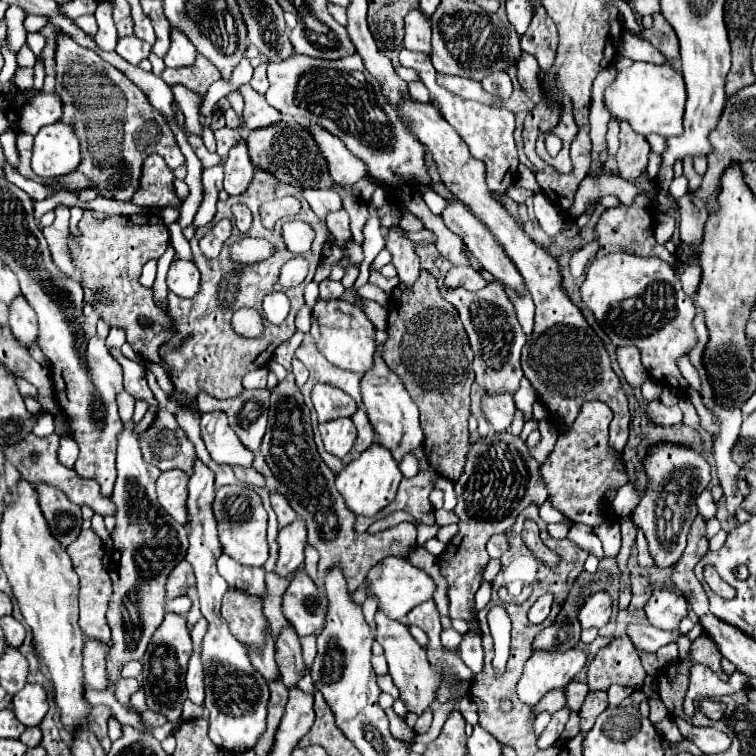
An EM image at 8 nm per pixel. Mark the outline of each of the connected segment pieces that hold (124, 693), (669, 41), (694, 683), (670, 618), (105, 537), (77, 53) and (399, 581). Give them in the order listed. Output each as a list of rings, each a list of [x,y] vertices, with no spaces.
[[[120,679],[118,685],[116,685],[116,699],[120,701],[120,705],[124,705],[124,709],[128,709],[130,705],[130,697],[142,689],[142,683],[136,681],[136,679]]]
[[[654,13],[652,17],[654,17],[654,25],[648,31],[636,35],[648,39],[670,63],[678,63],[680,53],[678,53],[678,39],[674,29],[670,27],[670,23],[664,19],[662,13]]]
[[[692,665],[690,669],[690,687],[686,693],[686,715],[694,715],[694,703],[698,699],[716,699],[722,695],[730,695],[736,693],[740,689],[744,689],[748,683],[748,677],[740,671],[734,671],[732,677],[728,681],[722,681],[714,671],[710,671],[704,665]]]
[[[654,589],[650,601],[646,603],[646,617],[654,627],[674,631],[680,621],[688,615],[688,603],[682,595],[666,589]]]
[[[94,513],[94,517],[92,517],[92,529],[102,537],[102,541],[104,541],[104,545],[106,545],[106,549],[110,551],[110,549],[112,549],[112,539],[110,539],[110,535],[108,535],[106,527],[104,527],[104,517],[102,517],[102,515]]]
[[[60,33],[56,39],[54,95],[58,95],[62,101],[60,121],[74,129],[82,151],[78,169],[60,177],[60,183],[68,191],[76,193],[84,187],[94,187],[104,197],[130,201],[138,187],[144,157],[158,153],[162,159],[166,159],[170,169],[186,163],[166,117],[150,105],[146,95],[118,69],[102,61],[94,51],[88,51],[76,41],[68,39],[64,33]]]
[[[400,557],[382,559],[376,567],[372,567],[372,571],[368,573],[366,579],[370,583],[370,595],[378,597],[378,607],[384,609],[384,613],[392,619],[406,617],[412,607],[432,599],[432,595],[436,591],[436,583],[424,569],[412,565],[408,559],[400,559]]]

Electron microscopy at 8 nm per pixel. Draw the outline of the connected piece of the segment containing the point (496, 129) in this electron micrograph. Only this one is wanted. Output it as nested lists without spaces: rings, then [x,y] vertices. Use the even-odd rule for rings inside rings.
[[[402,49],[400,51],[400,63],[406,67],[412,67],[420,73],[422,83],[428,87],[430,97],[438,99],[440,103],[440,111],[442,117],[456,129],[456,133],[468,143],[470,153],[484,161],[486,165],[486,179],[488,179],[488,187],[492,187],[494,193],[504,193],[510,185],[516,183],[518,179],[518,159],[515,141],[513,138],[514,133],[514,113],[504,109],[504,107],[488,107],[484,103],[478,101],[464,101],[452,93],[448,93],[446,89],[436,85],[436,69],[432,67],[430,55],[420,53],[420,51],[410,51],[410,49]]]

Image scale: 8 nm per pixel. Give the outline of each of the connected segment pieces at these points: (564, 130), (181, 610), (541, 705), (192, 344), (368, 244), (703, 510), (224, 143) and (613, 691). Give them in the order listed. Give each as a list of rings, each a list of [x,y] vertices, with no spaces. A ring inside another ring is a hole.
[[[564,95],[562,103],[564,103],[564,113],[562,113],[560,123],[554,129],[554,135],[558,135],[564,141],[564,149],[566,149],[566,147],[570,147],[572,139],[576,139],[578,125],[574,121],[574,113],[572,113],[572,99],[568,95]]]
[[[182,595],[182,597],[176,597],[176,599],[172,599],[172,601],[168,603],[166,611],[172,611],[172,613],[178,613],[178,615],[186,617],[186,613],[190,611],[190,607],[192,607],[192,601],[190,601],[190,597],[188,597],[188,595]]]
[[[555,689],[549,691],[545,696],[540,700],[540,702],[534,708],[534,716],[537,716],[538,713],[542,711],[548,711],[550,715],[555,713],[564,707],[566,703],[566,698],[563,689]]]
[[[254,169],[254,179],[252,179],[252,183],[248,185],[248,189],[244,193],[240,193],[236,197],[230,197],[228,201],[220,201],[218,203],[218,211],[216,213],[228,213],[230,203],[238,203],[240,201],[240,203],[248,205],[252,215],[254,215],[254,225],[252,225],[250,233],[246,233],[246,235],[240,233],[238,229],[234,229],[230,241],[226,241],[222,253],[216,259],[206,259],[200,253],[198,239],[204,235],[204,227],[198,227],[196,235],[190,239],[190,245],[192,245],[192,251],[194,251],[194,263],[196,263],[196,267],[200,267],[200,273],[202,273],[200,293],[194,299],[180,299],[171,291],[168,292],[168,313],[170,313],[170,317],[176,323],[176,335],[168,343],[164,343],[164,347],[160,347],[162,349],[162,359],[170,367],[170,379],[172,379],[174,389],[176,389],[172,399],[176,399],[178,403],[186,403],[186,401],[194,399],[198,395],[198,391],[206,391],[206,393],[210,393],[216,399],[236,397],[242,391],[242,377],[248,371],[252,371],[252,369],[256,369],[256,367],[260,367],[264,363],[266,355],[260,355],[260,353],[264,353],[268,347],[270,347],[270,353],[272,353],[278,343],[290,339],[292,333],[296,331],[294,319],[296,319],[300,307],[304,305],[304,297],[302,297],[304,295],[304,285],[312,281],[314,271],[316,271],[316,267],[322,261],[322,249],[324,249],[324,243],[326,243],[328,233],[330,233],[328,227],[326,227],[326,221],[316,221],[314,223],[316,239],[312,243],[312,249],[308,253],[304,253],[306,261],[310,263],[310,271],[308,271],[308,277],[306,277],[306,281],[302,285],[298,285],[296,289],[290,289],[292,309],[290,309],[288,319],[282,325],[266,323],[264,333],[260,337],[256,337],[256,339],[242,337],[242,335],[238,335],[232,329],[232,315],[234,315],[234,311],[238,311],[242,307],[252,307],[252,309],[262,313],[262,299],[264,299],[264,295],[272,293],[272,291],[284,291],[278,285],[278,275],[280,275],[280,267],[290,259],[290,253],[284,249],[280,227],[274,227],[272,231],[266,229],[262,225],[262,219],[260,219],[260,213],[258,213],[260,203],[280,197],[278,185],[280,183],[274,179],[272,173],[268,173],[264,169],[260,169],[260,171]],[[242,237],[268,239],[274,245],[272,257],[268,257],[264,261],[258,261],[258,263],[252,263],[246,269],[234,269],[234,261],[230,259],[228,245],[240,241]]]
[[[370,209],[370,217],[368,217],[368,223],[364,227],[364,235],[366,235],[366,241],[362,245],[364,249],[364,261],[360,267],[370,267],[370,263],[374,261],[374,257],[384,249],[384,237],[380,233],[380,221],[378,221],[378,215],[374,213],[374,209]]]
[[[706,489],[706,491],[702,491],[702,493],[700,493],[700,499],[696,501],[696,505],[698,505],[698,513],[700,513],[700,515],[704,515],[706,519],[710,519],[712,515],[716,515],[718,505],[716,505],[716,501],[712,499],[710,489]]]
[[[228,127],[218,129],[214,135],[216,135],[216,145],[218,145],[216,153],[218,153],[222,159],[228,155],[228,149],[230,149],[230,147],[234,145],[234,141],[240,137],[240,133],[238,133],[236,129],[228,129]]]
[[[612,685],[610,689],[608,689],[608,701],[610,701],[610,705],[618,705],[622,699],[626,699],[628,695],[632,693],[632,689],[628,687],[618,687],[618,685]]]

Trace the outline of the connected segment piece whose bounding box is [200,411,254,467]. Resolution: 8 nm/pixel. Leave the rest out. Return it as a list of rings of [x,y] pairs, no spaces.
[[[212,411],[204,413],[202,421],[202,439],[206,443],[206,449],[210,451],[212,459],[222,465],[242,465],[250,467],[254,461],[254,453],[240,443],[232,427],[228,425],[228,417],[224,411]]]

